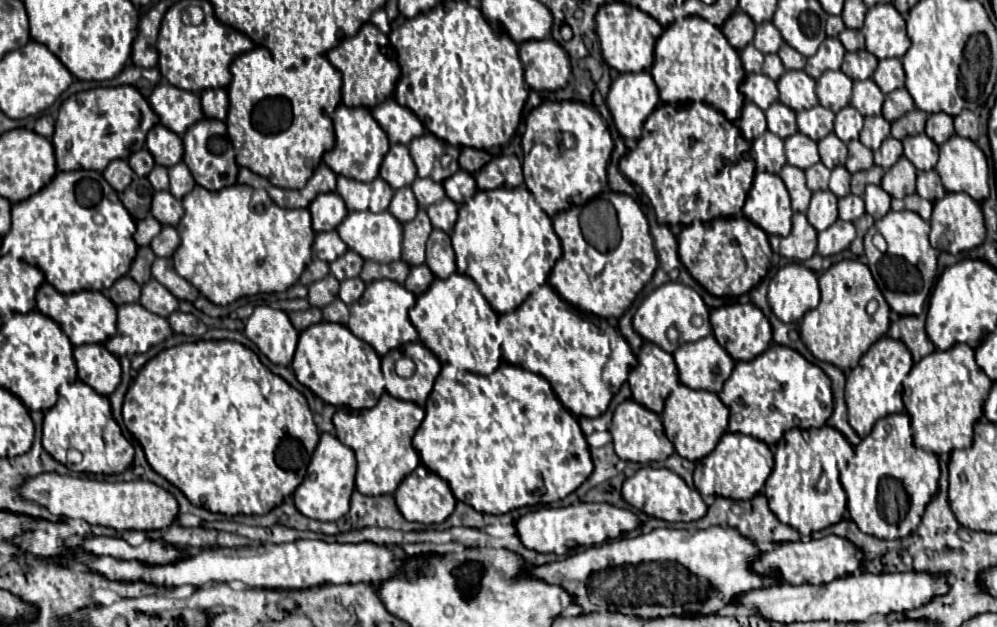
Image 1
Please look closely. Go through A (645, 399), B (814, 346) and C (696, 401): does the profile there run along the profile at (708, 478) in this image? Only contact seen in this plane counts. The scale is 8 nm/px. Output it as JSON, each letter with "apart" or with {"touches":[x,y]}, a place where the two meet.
{"A":"apart","B":"apart","C":{"touches":[713,450]}}

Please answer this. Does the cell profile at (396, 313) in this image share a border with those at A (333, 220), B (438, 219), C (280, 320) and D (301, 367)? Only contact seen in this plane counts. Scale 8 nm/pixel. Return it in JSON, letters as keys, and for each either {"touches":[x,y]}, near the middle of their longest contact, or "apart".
{"A":"apart","B":"apart","C":"apart","D":{"touches":[363,340]}}

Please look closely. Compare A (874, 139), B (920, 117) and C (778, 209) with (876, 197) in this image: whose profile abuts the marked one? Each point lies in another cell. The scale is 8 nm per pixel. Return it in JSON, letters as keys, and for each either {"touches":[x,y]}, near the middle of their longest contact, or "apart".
{"A":"apart","B":"apart","C":"apart"}

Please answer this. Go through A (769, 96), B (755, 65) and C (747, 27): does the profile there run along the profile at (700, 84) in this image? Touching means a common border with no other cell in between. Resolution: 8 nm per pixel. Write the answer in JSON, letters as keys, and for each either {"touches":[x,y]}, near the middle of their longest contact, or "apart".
{"A":{"touches":[741,90]},"B":{"touches":[741,63]},"C":{"touches":[728,40]}}

